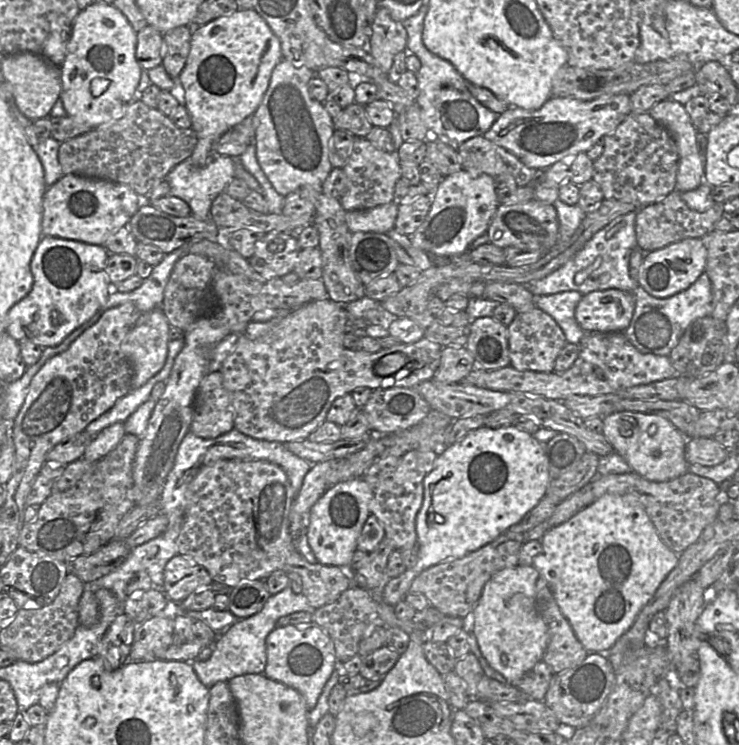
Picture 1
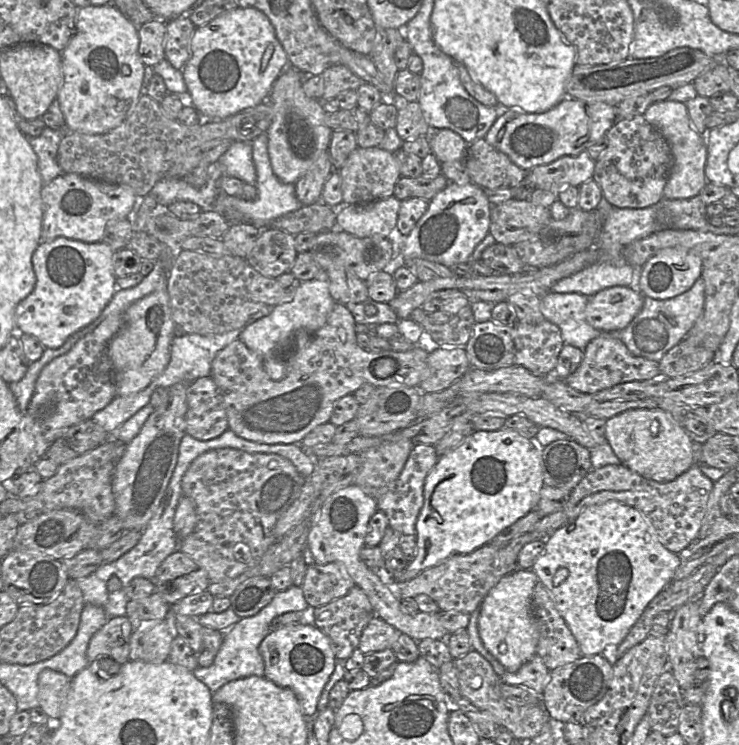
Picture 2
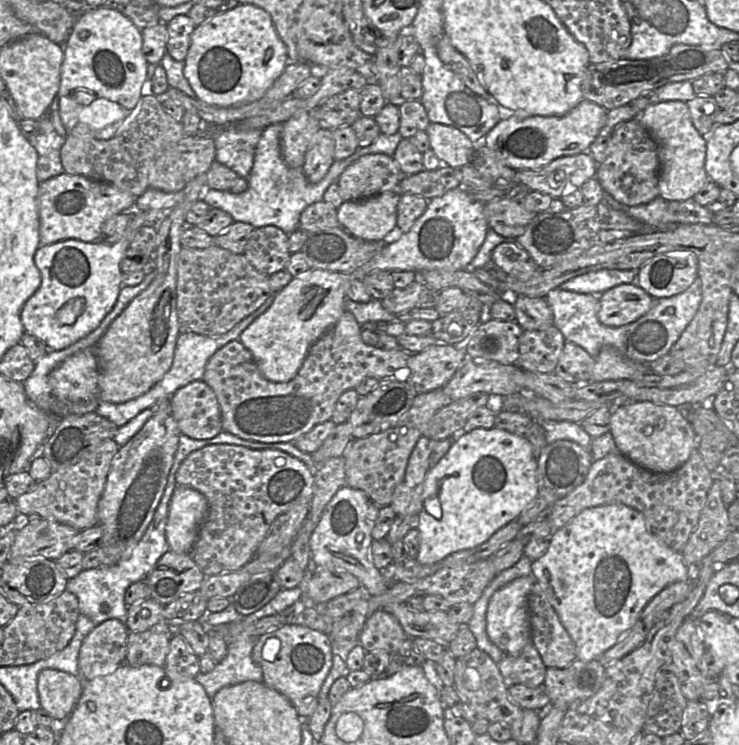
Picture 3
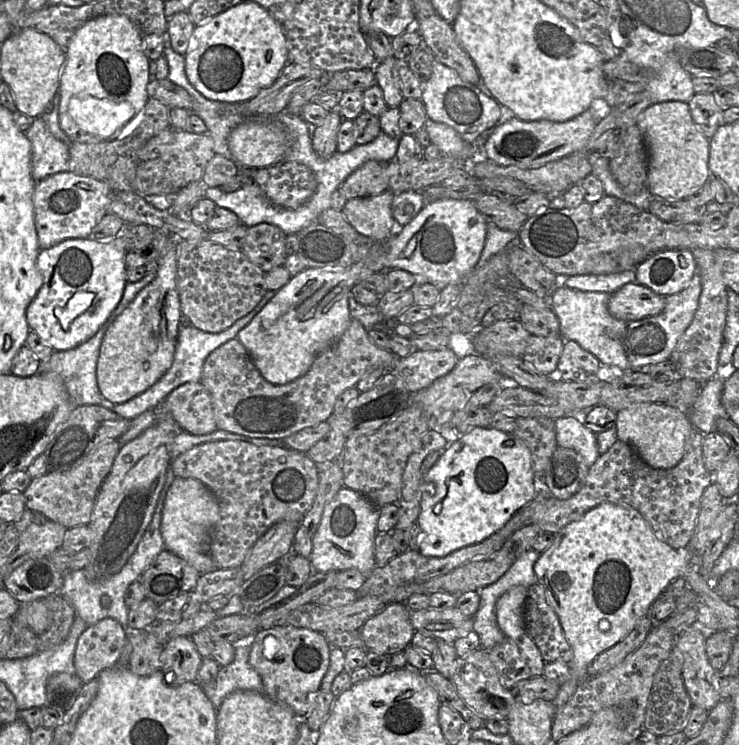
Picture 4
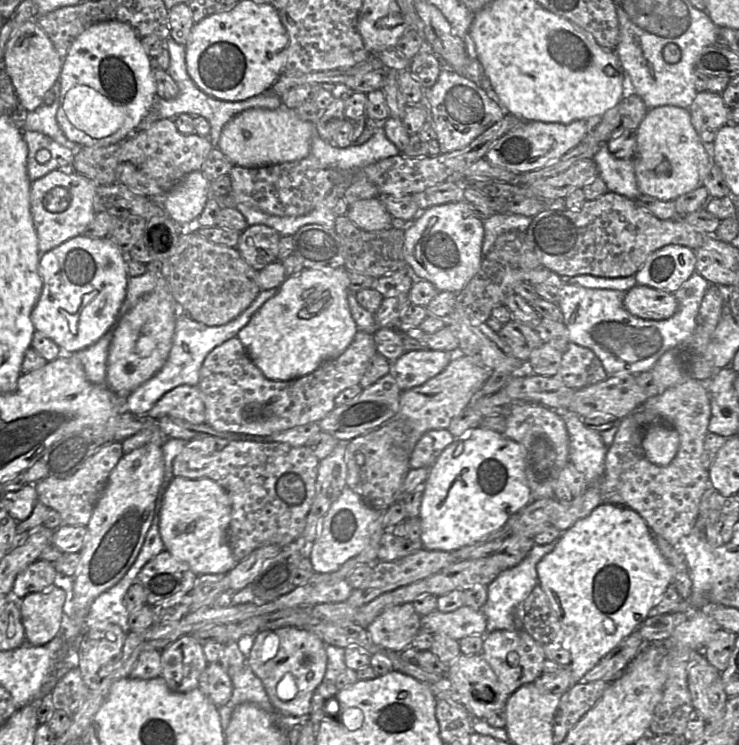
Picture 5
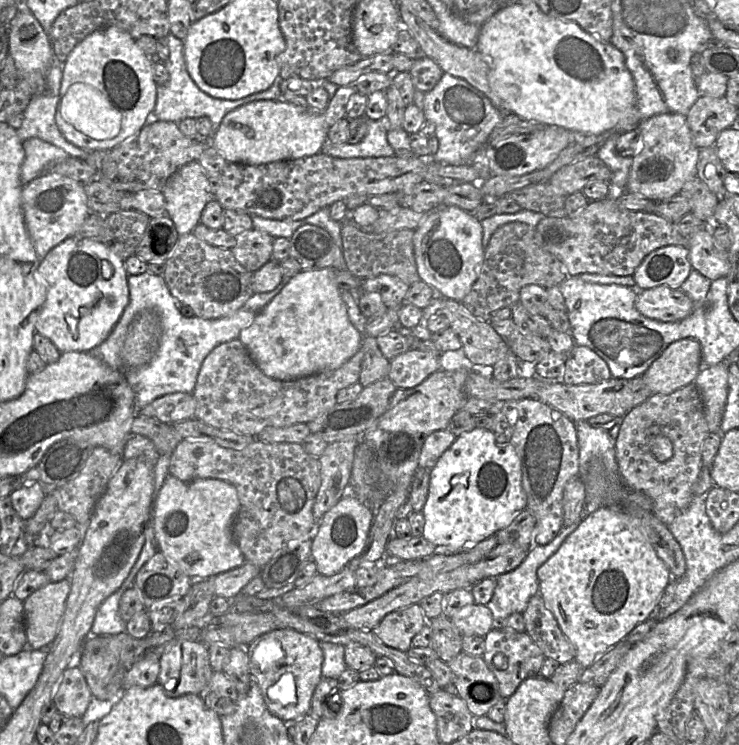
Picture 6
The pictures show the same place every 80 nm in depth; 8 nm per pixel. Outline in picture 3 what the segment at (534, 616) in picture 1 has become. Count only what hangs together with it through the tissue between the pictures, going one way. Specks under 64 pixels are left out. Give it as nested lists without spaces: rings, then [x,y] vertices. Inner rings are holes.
[[[532,576],[519,577],[497,590],[489,600],[486,613],[487,635],[506,655],[517,657],[524,647],[532,642],[528,597],[534,583]]]

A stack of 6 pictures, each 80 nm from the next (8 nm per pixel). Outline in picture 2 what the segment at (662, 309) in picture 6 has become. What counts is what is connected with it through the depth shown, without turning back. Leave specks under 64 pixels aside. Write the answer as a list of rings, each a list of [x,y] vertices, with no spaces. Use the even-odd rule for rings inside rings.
[[[614,286],[589,297],[585,315],[588,323],[602,332],[627,327],[644,305],[644,296],[631,287]]]

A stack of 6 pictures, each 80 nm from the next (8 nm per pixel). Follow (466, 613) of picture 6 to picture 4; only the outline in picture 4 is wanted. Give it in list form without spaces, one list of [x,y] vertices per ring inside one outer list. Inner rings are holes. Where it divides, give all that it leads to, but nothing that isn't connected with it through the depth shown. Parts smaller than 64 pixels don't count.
[[[456,607],[445,610],[410,611],[410,621],[415,632],[453,643],[473,630],[473,616],[463,614]]]

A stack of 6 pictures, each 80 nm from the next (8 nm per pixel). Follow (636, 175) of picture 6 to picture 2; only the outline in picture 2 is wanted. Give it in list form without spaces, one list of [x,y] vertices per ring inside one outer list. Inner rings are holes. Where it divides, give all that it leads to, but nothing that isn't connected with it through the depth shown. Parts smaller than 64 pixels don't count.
[[[669,99],[662,100],[652,103],[643,116],[667,140],[673,157],[663,197],[665,199],[685,199],[700,194],[707,184],[705,176],[707,148],[704,137],[691,125],[686,104]]]

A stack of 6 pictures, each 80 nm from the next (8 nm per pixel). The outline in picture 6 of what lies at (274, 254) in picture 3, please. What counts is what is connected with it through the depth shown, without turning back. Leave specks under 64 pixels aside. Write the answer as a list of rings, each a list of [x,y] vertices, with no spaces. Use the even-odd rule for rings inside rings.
[[[255,228],[235,237],[236,244],[231,250],[236,261],[246,270],[253,273],[271,260],[275,237]]]

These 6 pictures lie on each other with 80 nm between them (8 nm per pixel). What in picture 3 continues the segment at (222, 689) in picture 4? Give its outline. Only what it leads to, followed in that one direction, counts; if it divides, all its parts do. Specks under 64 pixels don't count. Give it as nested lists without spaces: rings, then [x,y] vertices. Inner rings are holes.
[[[239,635],[227,641],[228,652],[208,673],[198,673],[194,678],[201,684],[210,699],[223,687],[246,681],[263,682],[263,672],[252,660],[256,636]]]

